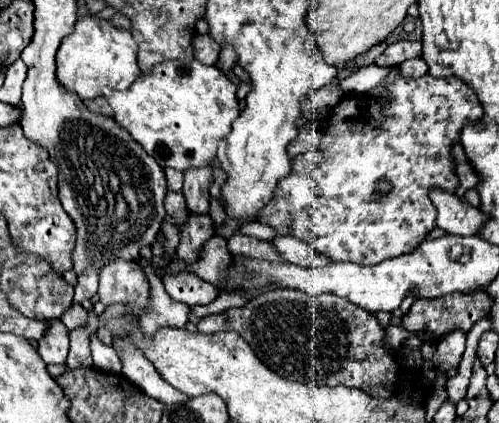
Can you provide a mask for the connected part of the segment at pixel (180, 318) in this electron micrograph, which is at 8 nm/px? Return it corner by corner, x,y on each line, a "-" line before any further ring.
144,267
144,273
152,287
152,301
150,311
138,321
138,331
146,337
152,337
160,327
184,327
188,321
190,307
170,299
170,295
164,291
162,279
152,267

